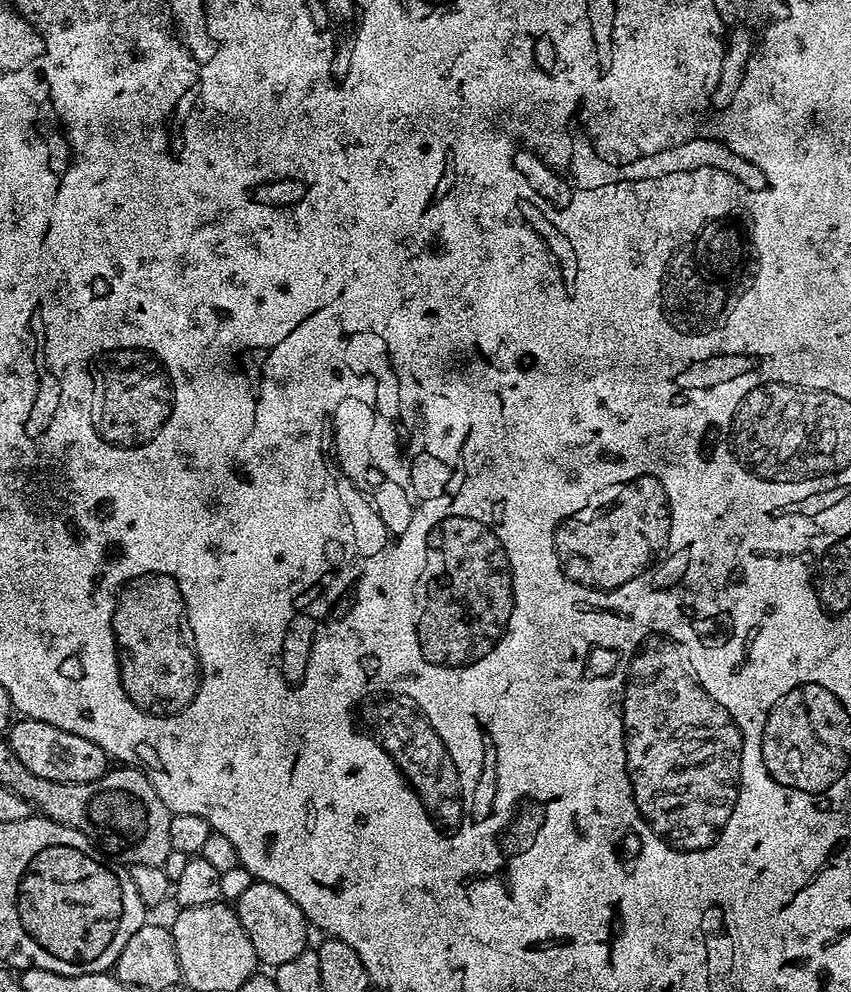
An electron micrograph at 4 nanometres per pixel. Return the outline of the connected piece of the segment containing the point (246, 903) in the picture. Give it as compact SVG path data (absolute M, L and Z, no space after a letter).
M254 882L250 890L242 893L242 898L234 901L234 907L250 942L254 942L256 959L261 965L269 964L269 969L282 966L282 962L290 962L290 958L298 958L309 947L308 920L298 910L298 906L278 886Z

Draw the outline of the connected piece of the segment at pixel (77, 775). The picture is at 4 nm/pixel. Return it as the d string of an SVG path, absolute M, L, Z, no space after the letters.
M17 719L9 727L6 739L14 754L18 754L18 762L22 762L30 774L50 782L94 782L94 778L102 778L110 770L108 753L90 742L90 738L58 730L58 726L50 726L50 722Z

